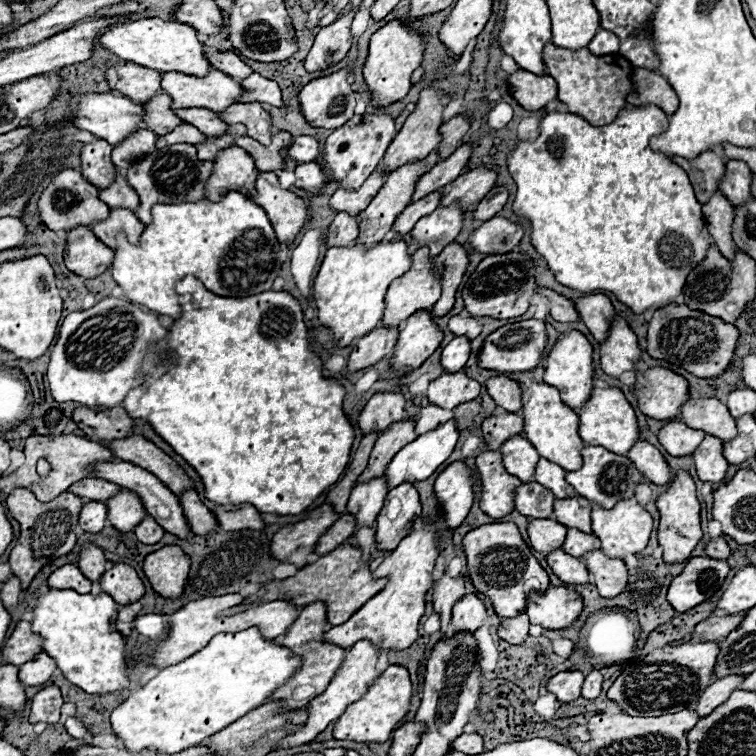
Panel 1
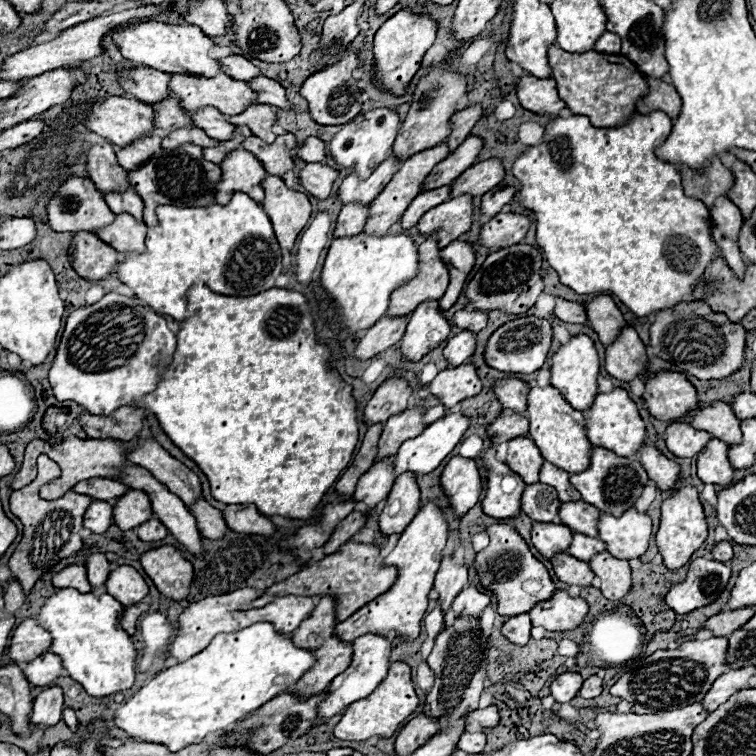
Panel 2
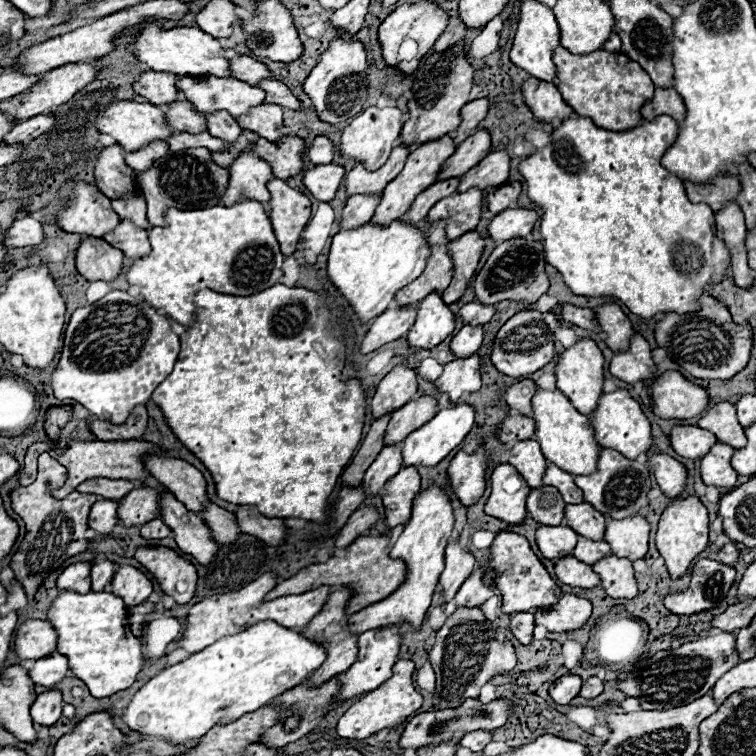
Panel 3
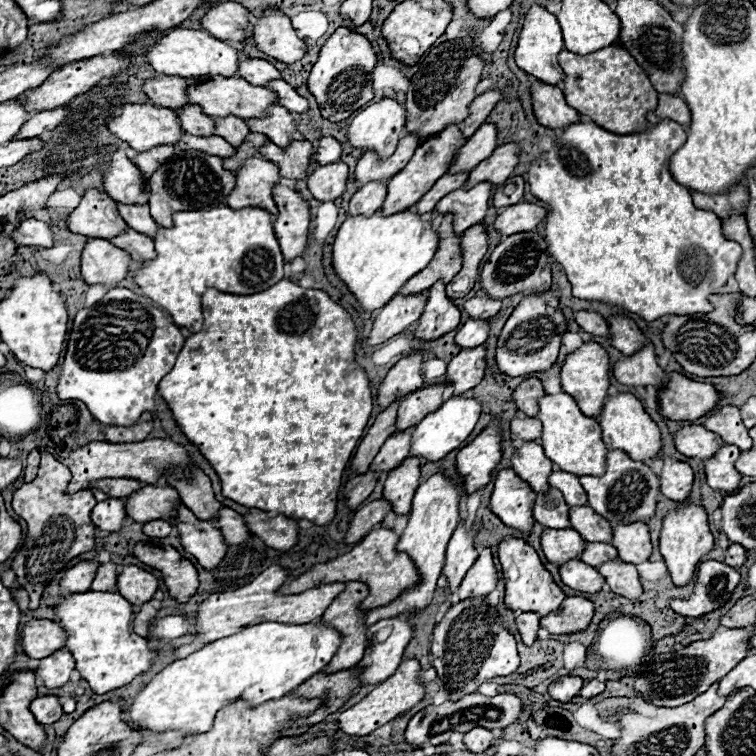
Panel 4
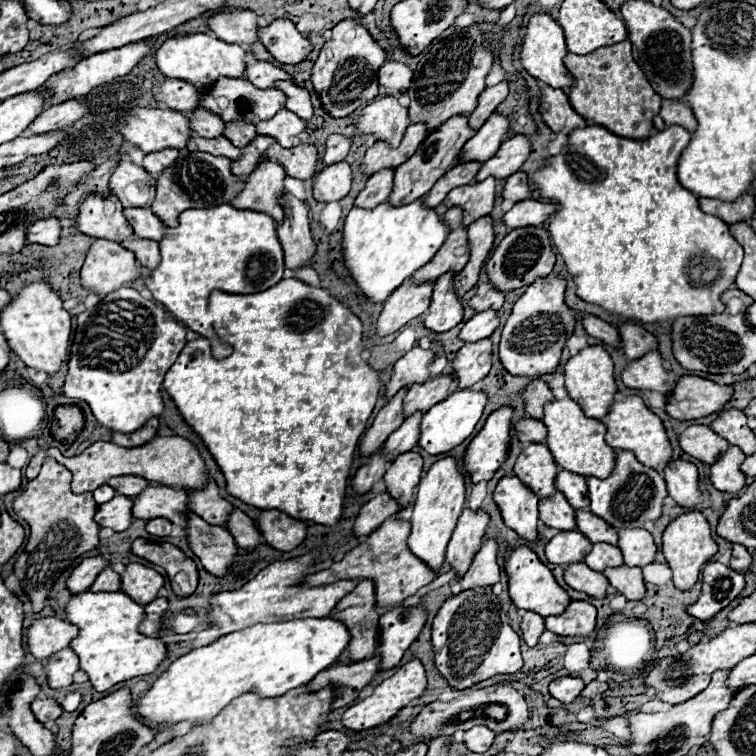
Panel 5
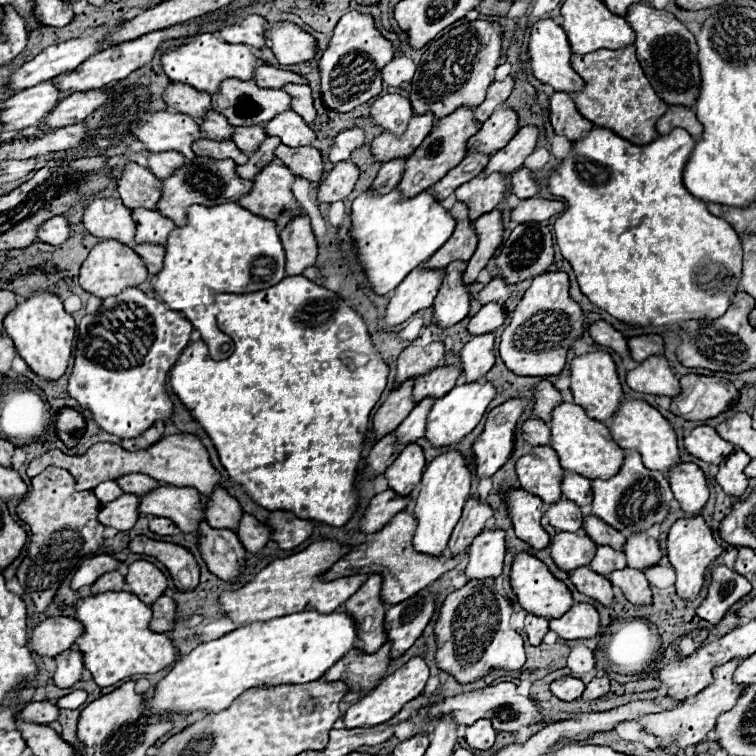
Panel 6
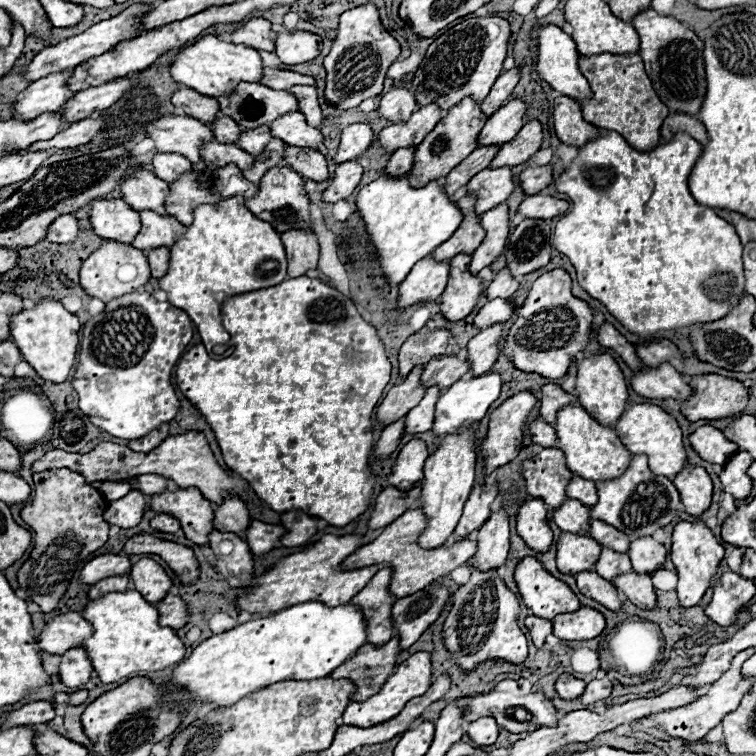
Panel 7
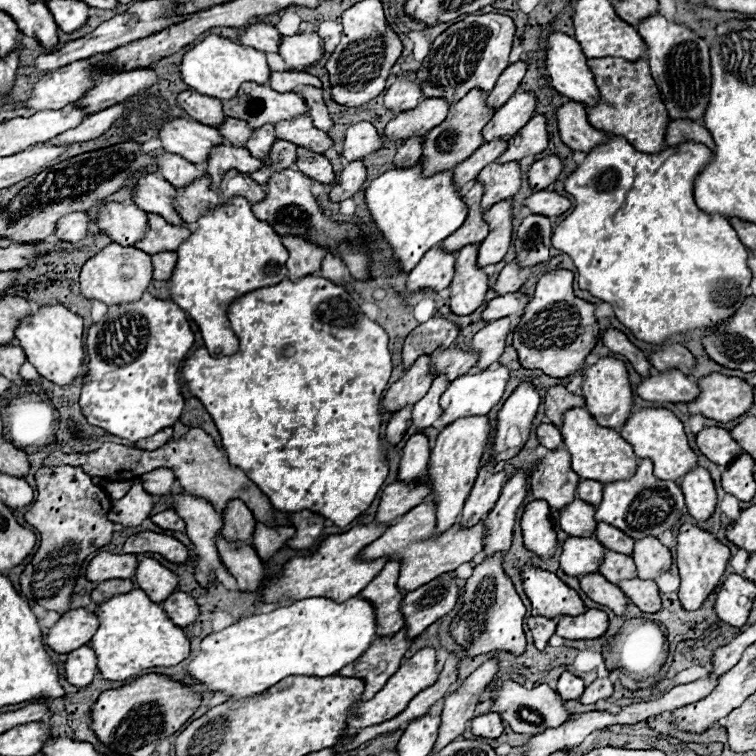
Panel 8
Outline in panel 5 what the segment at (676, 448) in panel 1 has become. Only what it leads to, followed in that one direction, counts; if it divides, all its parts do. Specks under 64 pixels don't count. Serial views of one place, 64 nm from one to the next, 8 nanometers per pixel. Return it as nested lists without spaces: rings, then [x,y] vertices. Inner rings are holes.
[[[690,426],[680,434],[680,448],[706,464],[714,464],[718,456],[730,448],[730,444],[724,438],[716,436],[710,426]]]

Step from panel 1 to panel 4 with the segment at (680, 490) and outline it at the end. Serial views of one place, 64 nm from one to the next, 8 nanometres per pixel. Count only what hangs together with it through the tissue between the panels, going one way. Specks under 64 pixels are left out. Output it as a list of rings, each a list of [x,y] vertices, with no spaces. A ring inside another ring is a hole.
[[[690,504],[666,514],[664,526],[660,532],[660,552],[664,556],[664,562],[672,574],[672,582],[676,586],[686,586],[688,582],[692,582],[696,574],[696,566],[712,548],[714,548],[714,536],[708,528],[706,510],[702,506]]]

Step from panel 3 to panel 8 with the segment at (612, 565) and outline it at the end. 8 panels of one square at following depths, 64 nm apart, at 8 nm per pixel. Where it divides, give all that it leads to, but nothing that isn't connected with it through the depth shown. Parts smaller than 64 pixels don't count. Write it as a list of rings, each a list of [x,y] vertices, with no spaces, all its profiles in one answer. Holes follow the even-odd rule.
[[[632,578],[632,580],[624,580],[620,582],[622,592],[630,598],[632,604],[636,604],[642,612],[658,612],[662,608],[662,600],[660,600],[660,592],[654,580],[640,580],[640,578]]]

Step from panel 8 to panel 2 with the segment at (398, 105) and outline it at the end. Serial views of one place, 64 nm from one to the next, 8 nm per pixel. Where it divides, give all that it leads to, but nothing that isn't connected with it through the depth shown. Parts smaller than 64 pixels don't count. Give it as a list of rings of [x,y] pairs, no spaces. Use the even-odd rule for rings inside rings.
[[[374,108],[368,112],[360,112],[352,122],[344,124],[344,128],[332,138],[328,150],[332,158],[338,162],[338,170],[346,170],[348,174],[358,172],[364,178],[370,176],[374,168],[388,158],[398,130],[400,130],[400,116],[396,110]]]

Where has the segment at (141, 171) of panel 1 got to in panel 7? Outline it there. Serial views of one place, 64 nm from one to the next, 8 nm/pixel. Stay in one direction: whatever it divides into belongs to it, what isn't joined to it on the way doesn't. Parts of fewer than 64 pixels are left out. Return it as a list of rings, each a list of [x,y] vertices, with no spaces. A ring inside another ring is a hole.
[[[230,164],[226,168],[218,168],[218,170],[212,170],[212,168],[206,168],[202,172],[192,170],[186,176],[182,176],[180,180],[170,182],[170,194],[168,194],[168,200],[166,200],[166,208],[168,208],[170,216],[174,216],[180,224],[190,226],[192,220],[194,220],[194,208],[196,206],[200,206],[200,204],[218,204],[228,196],[252,198],[252,196],[256,196],[256,192],[258,192],[258,186],[252,184],[250,180],[242,178],[242,172],[234,164]]]

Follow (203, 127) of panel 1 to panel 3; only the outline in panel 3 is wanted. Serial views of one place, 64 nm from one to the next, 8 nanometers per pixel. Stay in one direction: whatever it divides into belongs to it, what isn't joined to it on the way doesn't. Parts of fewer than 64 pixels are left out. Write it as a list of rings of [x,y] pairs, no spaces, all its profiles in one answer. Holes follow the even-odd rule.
[[[216,112],[216,114],[206,114],[208,120],[208,132],[216,138],[222,138],[224,142],[232,142],[244,132],[240,124],[236,124],[236,118],[228,116],[228,112]]]

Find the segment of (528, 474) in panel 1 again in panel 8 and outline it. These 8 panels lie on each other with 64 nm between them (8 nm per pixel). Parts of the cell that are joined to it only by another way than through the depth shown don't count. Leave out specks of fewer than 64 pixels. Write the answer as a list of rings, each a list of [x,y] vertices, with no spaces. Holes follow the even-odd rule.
[[[566,450],[548,452],[544,460],[530,470],[530,488],[536,500],[546,500],[554,510],[576,500],[576,484],[580,484],[580,476],[570,468],[570,460]]]

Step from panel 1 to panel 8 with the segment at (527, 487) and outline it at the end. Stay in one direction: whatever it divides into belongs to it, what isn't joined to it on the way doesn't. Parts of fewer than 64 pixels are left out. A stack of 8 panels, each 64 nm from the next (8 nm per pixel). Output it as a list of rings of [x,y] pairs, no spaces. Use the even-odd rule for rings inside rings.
[[[574,500],[566,508],[560,510],[560,528],[568,532],[570,536],[582,536],[590,538],[596,532],[596,520],[594,520],[594,506],[584,504],[582,500]]]

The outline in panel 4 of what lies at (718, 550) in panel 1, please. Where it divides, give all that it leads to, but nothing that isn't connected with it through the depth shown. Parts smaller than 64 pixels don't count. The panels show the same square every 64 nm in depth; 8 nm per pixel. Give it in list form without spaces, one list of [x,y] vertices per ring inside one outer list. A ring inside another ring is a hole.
[[[732,544],[726,552],[726,564],[732,568],[740,568],[746,562],[746,550],[740,544]]]

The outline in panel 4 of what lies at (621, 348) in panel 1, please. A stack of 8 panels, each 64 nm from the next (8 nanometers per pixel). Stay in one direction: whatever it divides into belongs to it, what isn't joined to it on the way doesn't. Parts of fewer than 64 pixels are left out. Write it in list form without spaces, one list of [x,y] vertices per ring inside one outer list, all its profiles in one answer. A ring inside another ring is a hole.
[[[648,344],[642,350],[638,350],[634,356],[624,356],[620,362],[612,368],[616,380],[626,386],[654,386],[662,388],[670,380],[670,374],[666,374],[658,362],[654,346]]]

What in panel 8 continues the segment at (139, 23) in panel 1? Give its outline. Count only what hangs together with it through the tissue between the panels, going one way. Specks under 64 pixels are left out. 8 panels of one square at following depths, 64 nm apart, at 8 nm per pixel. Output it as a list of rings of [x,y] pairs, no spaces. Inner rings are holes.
[[[210,34],[198,46],[194,46],[190,52],[184,54],[180,74],[182,80],[194,90],[198,90],[200,94],[220,98],[220,100],[232,100],[238,96],[240,86],[244,82],[256,82],[260,86],[268,86],[270,66],[264,52],[232,42],[230,38]]]

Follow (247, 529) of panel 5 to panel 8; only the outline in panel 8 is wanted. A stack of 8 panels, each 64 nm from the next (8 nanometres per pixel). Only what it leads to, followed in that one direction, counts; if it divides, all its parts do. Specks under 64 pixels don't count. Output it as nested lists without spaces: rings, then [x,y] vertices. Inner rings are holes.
[[[258,522],[252,546],[262,560],[270,560],[278,550],[282,550],[286,546],[286,540],[290,540],[294,536],[294,530],[296,528],[292,528],[292,526],[270,528],[270,526]]]

